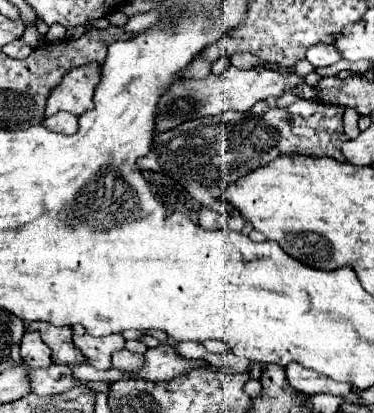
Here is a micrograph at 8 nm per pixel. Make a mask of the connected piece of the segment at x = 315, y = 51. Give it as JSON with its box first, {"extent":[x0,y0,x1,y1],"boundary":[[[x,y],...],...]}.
{"extent":[307,44,341,68],"boundary":[[[315,44],[313,48],[309,48],[307,52],[307,60],[319,68],[319,66],[329,66],[335,64],[337,60],[341,60],[341,52],[337,46],[329,46],[329,44]]]}

